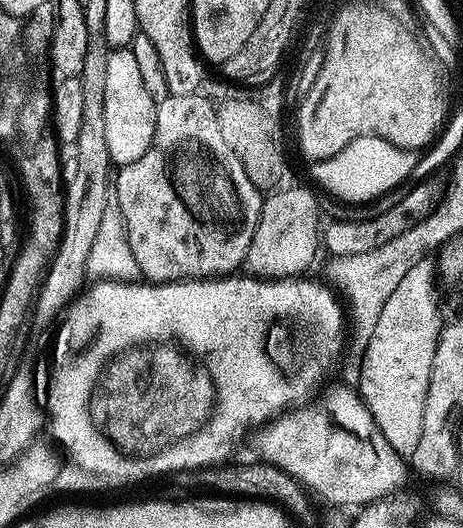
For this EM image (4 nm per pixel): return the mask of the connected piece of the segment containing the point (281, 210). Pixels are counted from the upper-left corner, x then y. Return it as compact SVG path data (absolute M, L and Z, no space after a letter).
M282 186L262 202L255 237L251 237L251 245L247 249L247 257L244 262L244 266L249 267L250 276L264 279L288 279L304 276L308 272L305 270L312 265L313 258L317 255L317 247L319 251L319 244L323 239L323 218L321 219L321 207L317 204L318 192L313 189L308 191L305 187L289 186Z

